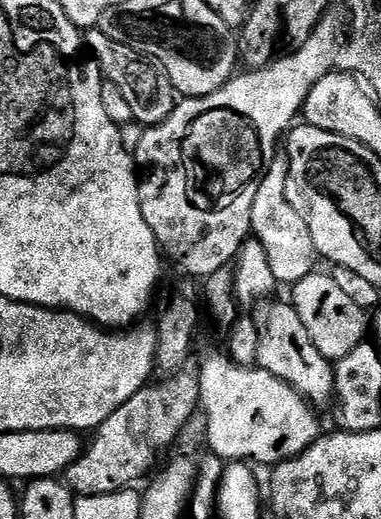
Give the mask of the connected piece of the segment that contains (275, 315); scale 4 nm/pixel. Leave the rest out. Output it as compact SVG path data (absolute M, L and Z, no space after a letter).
M293 303L270 304L263 310L256 364L288 382L311 405L319 406L334 400L334 364L316 350L316 342L312 342L308 330L304 330L304 322L300 322L300 314Z

